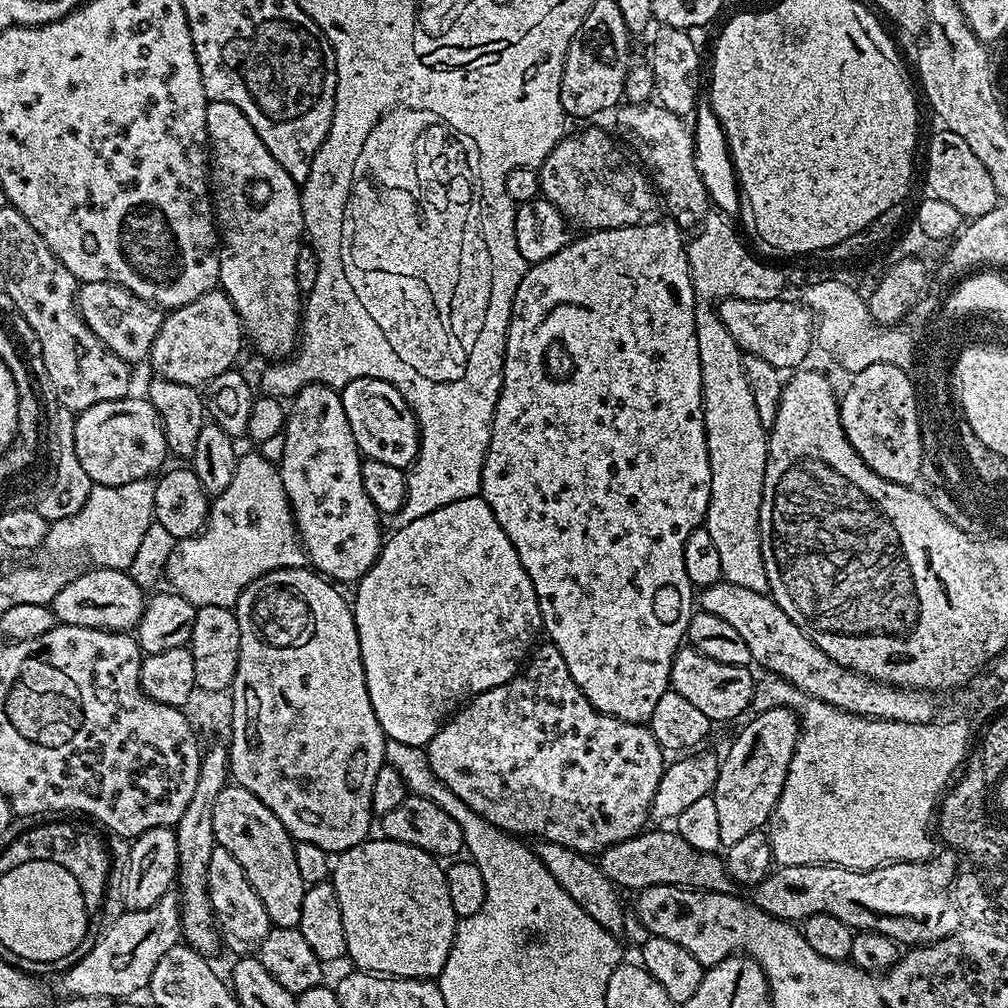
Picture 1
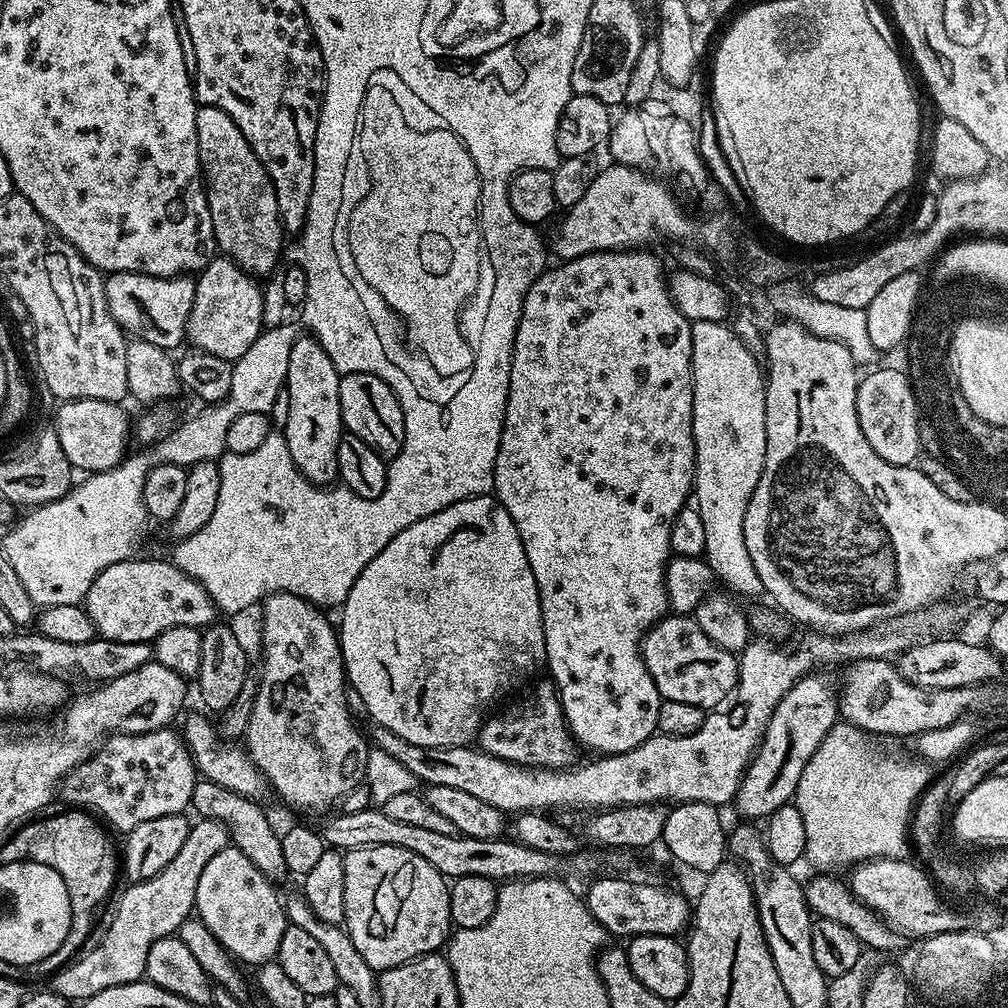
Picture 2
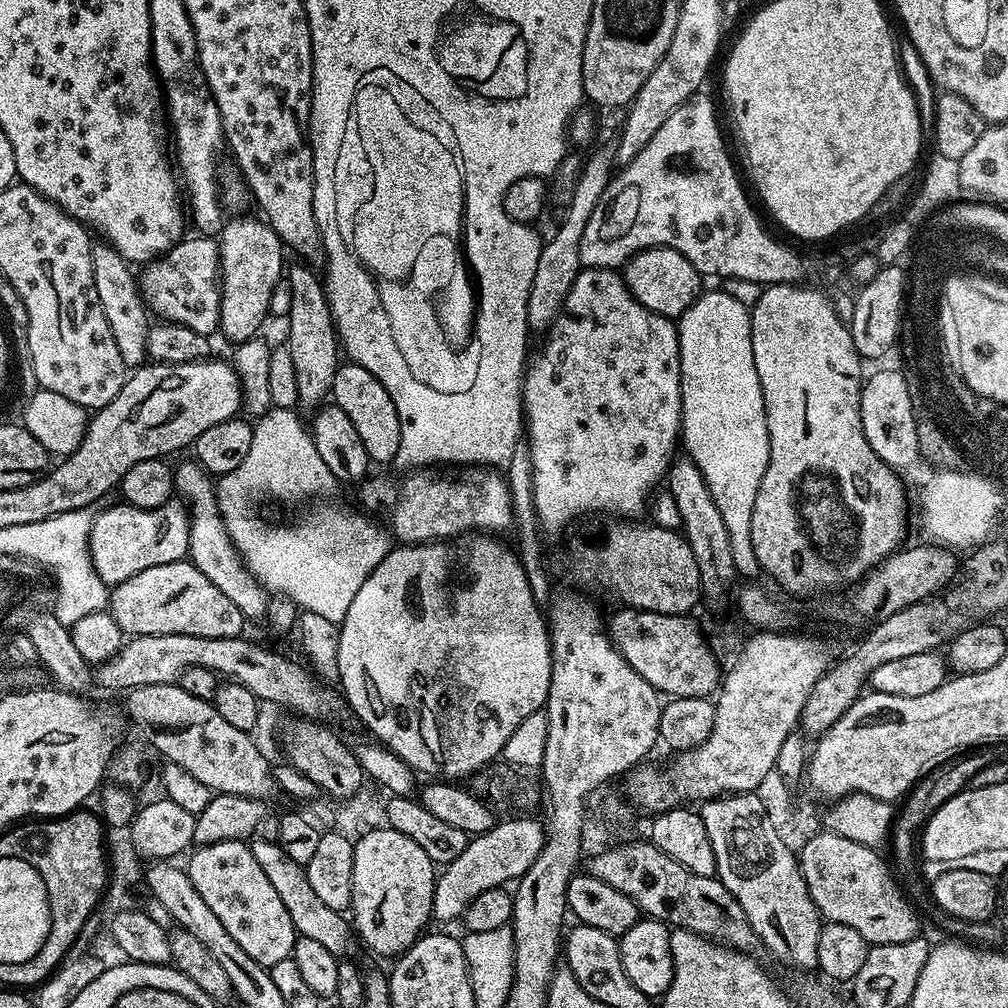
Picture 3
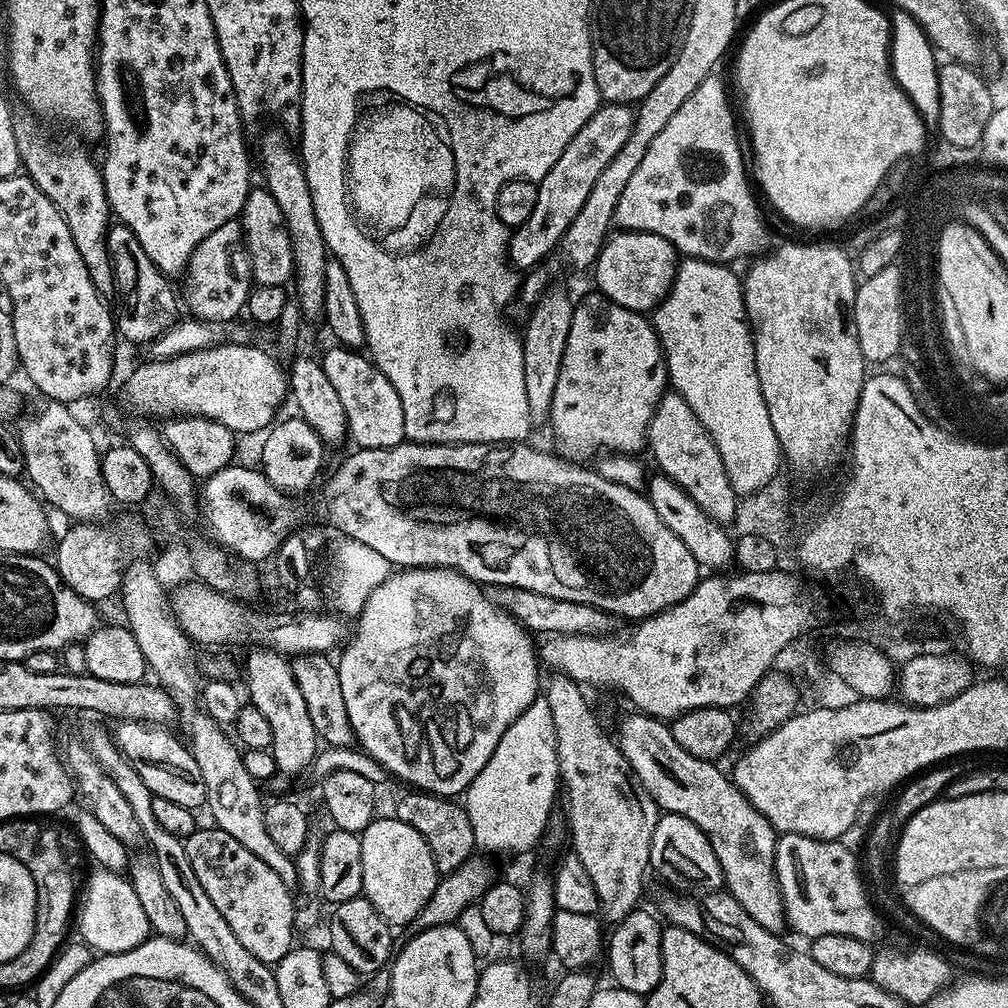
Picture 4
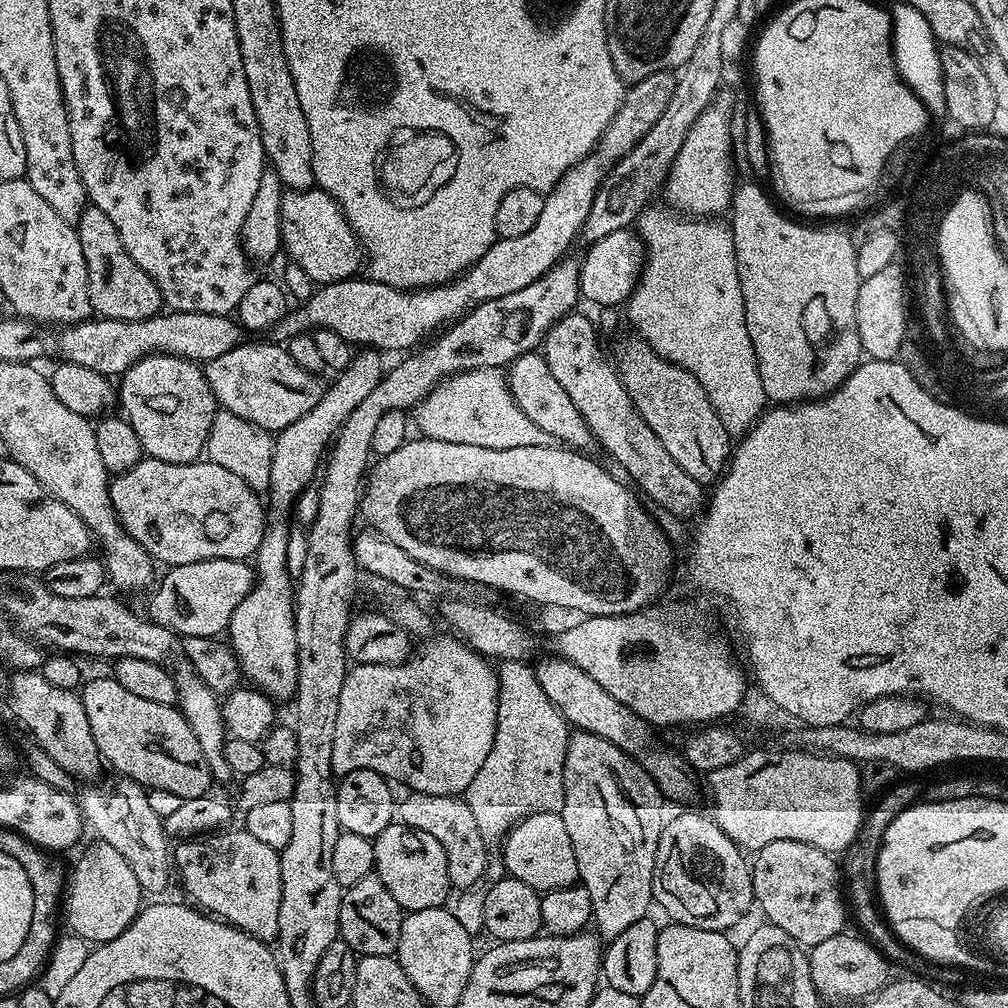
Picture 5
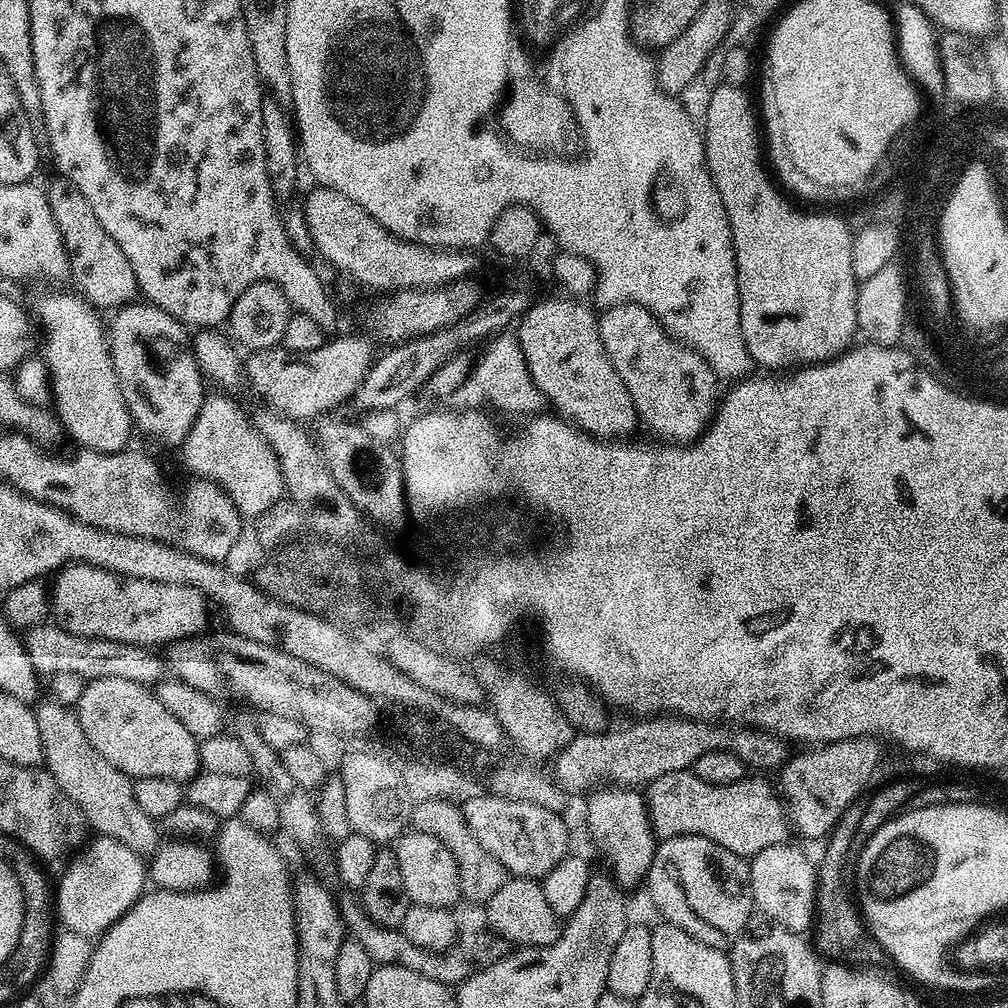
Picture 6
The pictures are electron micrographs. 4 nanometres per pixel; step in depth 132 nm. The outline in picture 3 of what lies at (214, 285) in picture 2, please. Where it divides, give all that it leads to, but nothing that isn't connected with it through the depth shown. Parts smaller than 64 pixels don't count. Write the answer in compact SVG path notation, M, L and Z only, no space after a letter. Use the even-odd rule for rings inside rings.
M236 214L221 227L218 233L220 246L220 325L219 331L224 331L224 336L231 342L252 340L255 332L264 324L264 319L269 319L270 298L274 288L278 286L286 272L284 264L285 245L281 244L278 234L263 219L255 220L248 214Z

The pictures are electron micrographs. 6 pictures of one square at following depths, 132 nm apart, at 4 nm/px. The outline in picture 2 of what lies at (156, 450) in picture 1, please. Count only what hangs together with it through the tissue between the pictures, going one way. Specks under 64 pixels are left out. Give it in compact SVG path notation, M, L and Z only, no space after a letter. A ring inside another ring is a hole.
M94 399L63 401L56 412L54 427L62 444L63 453L73 469L84 474L108 471L116 467L127 455L126 446L132 434L128 420L120 404Z

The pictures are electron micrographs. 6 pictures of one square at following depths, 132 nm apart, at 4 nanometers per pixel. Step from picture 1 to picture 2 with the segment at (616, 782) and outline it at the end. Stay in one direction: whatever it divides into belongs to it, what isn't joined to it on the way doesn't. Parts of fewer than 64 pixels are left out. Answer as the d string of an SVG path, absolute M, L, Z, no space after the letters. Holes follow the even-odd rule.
M545 682L533 696L526 697L521 704L516 704L497 716L491 716L483 721L478 733L480 751L511 764L522 764L526 768L564 770L577 763L578 745L568 728L568 719L564 717L559 695L551 683Z

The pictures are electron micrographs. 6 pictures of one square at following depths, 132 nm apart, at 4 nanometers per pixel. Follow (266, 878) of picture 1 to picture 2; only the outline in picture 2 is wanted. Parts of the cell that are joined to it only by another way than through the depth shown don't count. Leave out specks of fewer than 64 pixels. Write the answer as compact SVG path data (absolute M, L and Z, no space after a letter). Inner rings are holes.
M203 778L197 779L192 795L191 811L196 811L197 817L206 820L218 820L228 831L228 839L258 870L272 882L279 882L283 876L289 875L286 858L282 858L281 833L272 829L268 816L263 812L261 805L255 800L246 798L234 790L226 790L226 786L218 786L214 782Z

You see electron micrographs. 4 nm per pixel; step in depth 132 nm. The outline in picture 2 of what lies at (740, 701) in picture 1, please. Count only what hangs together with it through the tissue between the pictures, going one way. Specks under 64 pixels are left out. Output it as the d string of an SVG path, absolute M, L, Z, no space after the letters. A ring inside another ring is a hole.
M665 615L649 628L642 641L642 651L661 701L686 702L690 706L716 710L735 693L740 677L737 653L722 650L718 642L710 642L691 615Z

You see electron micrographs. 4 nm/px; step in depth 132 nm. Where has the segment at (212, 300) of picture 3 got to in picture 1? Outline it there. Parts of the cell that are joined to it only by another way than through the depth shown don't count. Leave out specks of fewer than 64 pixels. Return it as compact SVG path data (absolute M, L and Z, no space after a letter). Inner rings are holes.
M114 282L81 283L76 293L76 309L96 337L129 366L136 366L139 360L147 361L151 357L154 338L158 338L158 330L165 318L165 313L156 305L130 294L130 290Z

